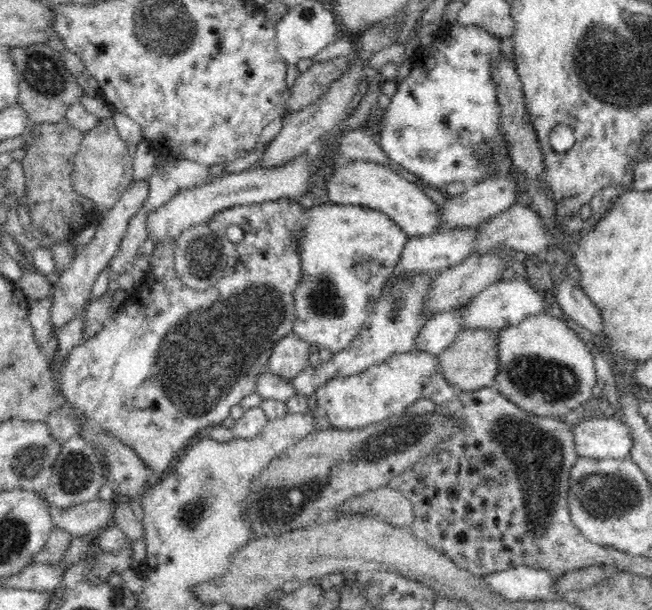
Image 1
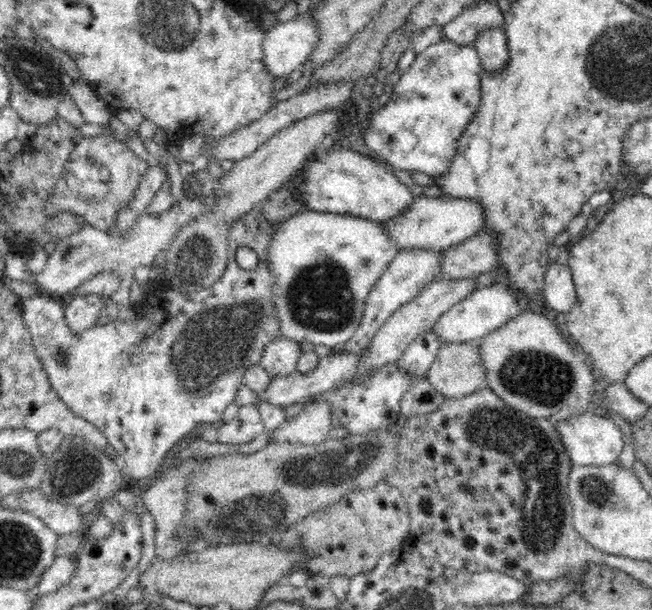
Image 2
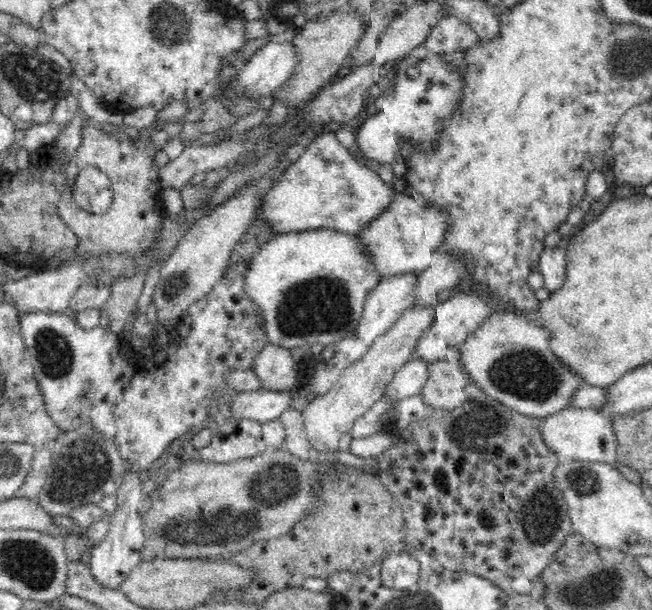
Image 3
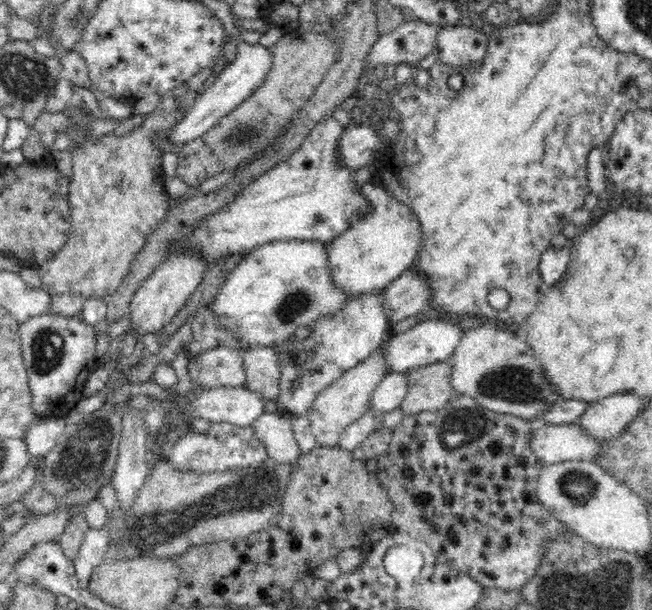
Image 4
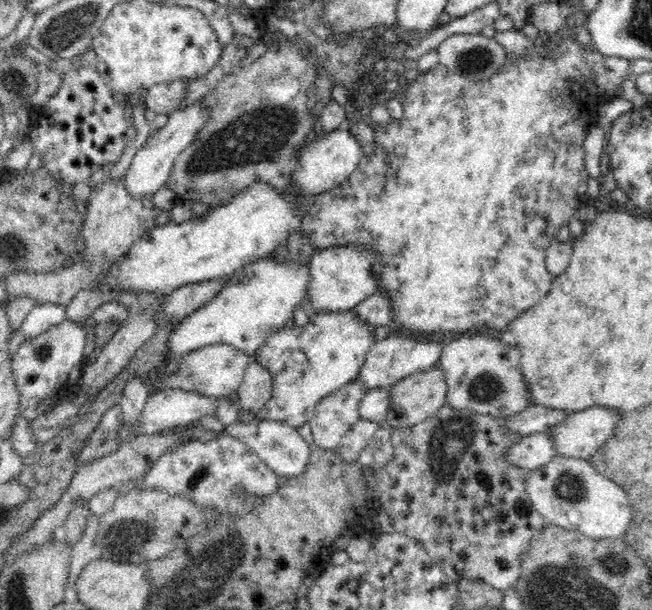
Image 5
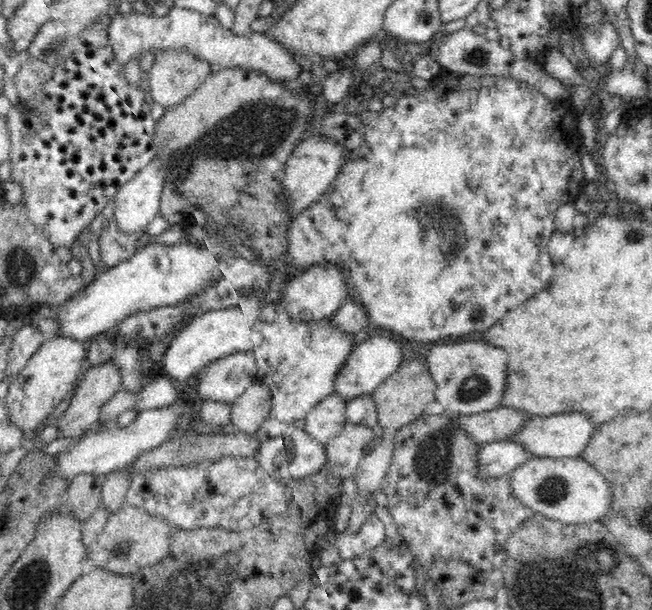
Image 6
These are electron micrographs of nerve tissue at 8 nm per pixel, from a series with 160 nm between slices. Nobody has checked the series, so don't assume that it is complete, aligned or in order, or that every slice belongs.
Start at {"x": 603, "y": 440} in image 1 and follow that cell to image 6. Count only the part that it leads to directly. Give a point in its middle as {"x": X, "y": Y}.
{"x": 498, "y": 458}

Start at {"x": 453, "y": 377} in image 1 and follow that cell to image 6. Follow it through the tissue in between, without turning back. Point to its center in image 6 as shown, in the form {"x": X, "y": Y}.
{"x": 405, "y": 397}

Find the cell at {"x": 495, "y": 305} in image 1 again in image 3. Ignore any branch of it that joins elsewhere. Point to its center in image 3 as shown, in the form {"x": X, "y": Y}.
{"x": 450, "y": 323}

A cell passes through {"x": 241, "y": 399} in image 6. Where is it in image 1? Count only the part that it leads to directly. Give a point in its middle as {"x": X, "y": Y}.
{"x": 291, "y": 357}

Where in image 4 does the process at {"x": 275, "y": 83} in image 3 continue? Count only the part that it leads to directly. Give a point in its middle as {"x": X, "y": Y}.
{"x": 246, "y": 73}

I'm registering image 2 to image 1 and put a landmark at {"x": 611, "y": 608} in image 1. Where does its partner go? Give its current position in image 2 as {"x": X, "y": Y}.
{"x": 611, "y": 608}

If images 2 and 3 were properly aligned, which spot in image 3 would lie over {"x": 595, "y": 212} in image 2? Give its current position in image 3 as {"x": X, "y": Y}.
{"x": 593, "y": 206}

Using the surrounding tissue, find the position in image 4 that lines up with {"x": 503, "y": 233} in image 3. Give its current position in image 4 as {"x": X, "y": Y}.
{"x": 505, "y": 239}

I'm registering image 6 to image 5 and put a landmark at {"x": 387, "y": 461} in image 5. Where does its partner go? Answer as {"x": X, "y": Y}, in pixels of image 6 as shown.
{"x": 384, "y": 454}

